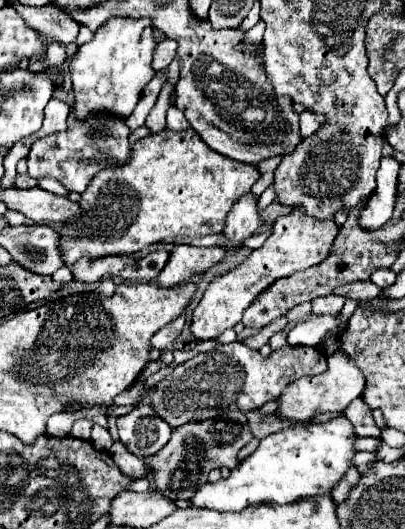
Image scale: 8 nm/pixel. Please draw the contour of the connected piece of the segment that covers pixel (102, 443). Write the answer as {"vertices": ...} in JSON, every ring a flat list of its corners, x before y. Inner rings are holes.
{"vertices":[[93,424,93,428,91,428,91,444,95,444,95,448,109,450,111,444,113,444,113,438,111,438,107,428,103,428,99,424]]}

